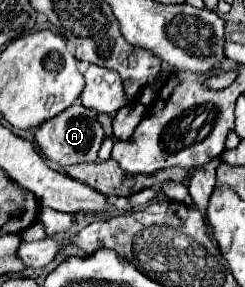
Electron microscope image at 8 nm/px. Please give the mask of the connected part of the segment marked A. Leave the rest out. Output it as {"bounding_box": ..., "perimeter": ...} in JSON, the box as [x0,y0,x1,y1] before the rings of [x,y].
{"bounding_box":[36,105,104,167],"perimeter":[[[72,105],[52,121],[46,121],[38,131],[36,131],[36,143],[40,153],[50,159],[52,163],[66,167],[66,165],[78,165],[78,163],[94,163],[98,159],[100,145],[104,141],[104,129],[96,119],[96,113],[82,107],[82,105]]]}

